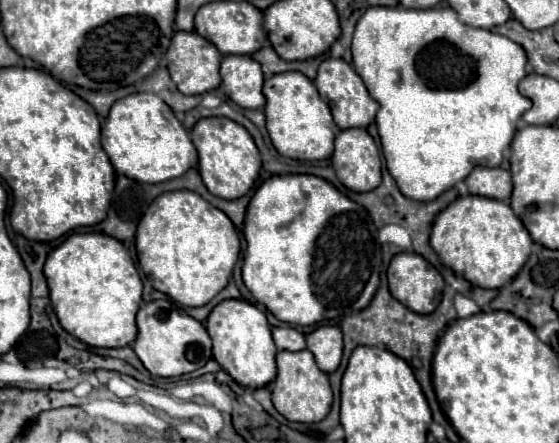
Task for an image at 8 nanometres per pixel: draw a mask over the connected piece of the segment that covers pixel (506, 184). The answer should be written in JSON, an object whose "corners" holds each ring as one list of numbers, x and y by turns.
{"corners":[[475,166,473,172,465,178,465,184,471,194,495,200,507,200,513,190,511,174,503,168,489,168,489,166]]}

